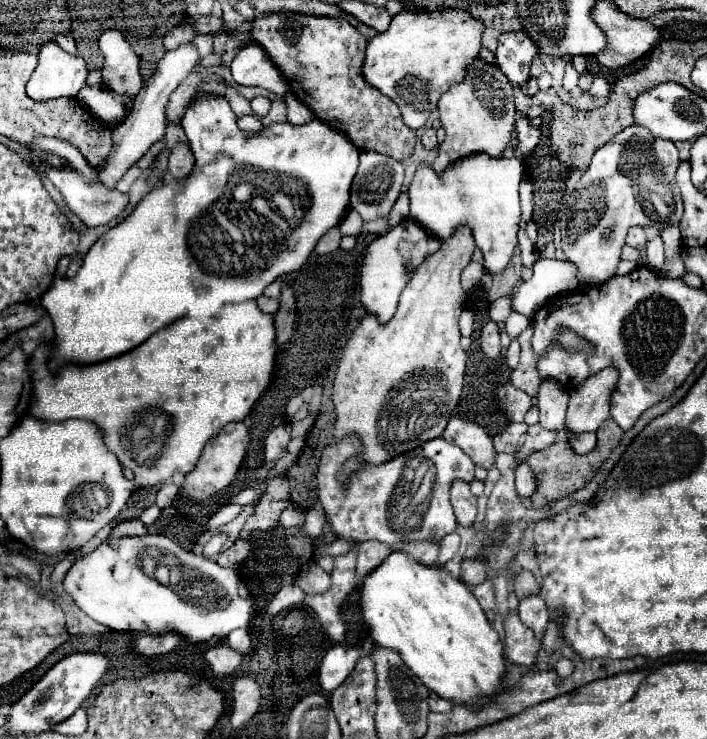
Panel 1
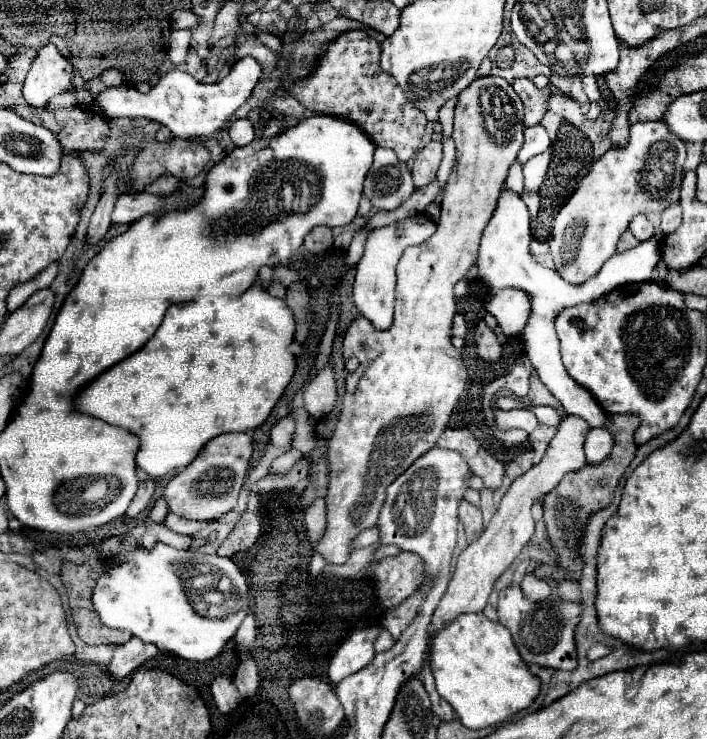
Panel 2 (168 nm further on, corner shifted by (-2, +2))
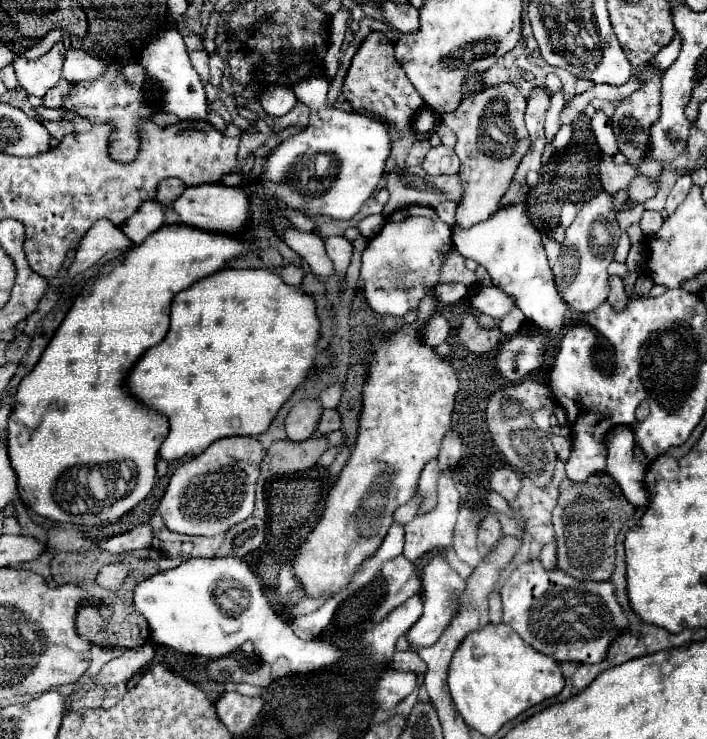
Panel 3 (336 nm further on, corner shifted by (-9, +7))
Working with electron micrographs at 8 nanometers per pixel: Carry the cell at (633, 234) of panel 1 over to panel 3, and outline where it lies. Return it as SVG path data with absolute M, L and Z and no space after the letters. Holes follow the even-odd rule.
M644 211L642 219L640 219L640 229L646 233L646 235L652 235L660 229L660 225L664 223L662 215L658 211Z

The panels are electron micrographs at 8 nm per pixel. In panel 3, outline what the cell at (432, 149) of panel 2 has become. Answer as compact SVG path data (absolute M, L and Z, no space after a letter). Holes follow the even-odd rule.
M436 145L430 147L430 151L424 157L424 171L428 175L456 175L458 173L458 157L454 153L454 149L446 147L446 145Z

